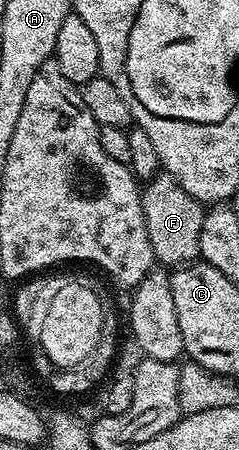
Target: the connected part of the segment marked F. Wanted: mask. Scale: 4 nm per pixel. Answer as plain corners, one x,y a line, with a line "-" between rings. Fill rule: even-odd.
157,175
147,182
140,194
140,202
146,219
146,231
153,258
164,267
169,267
168,265
179,267
195,262
200,256
200,236
205,206
194,200
173,177
167,175

